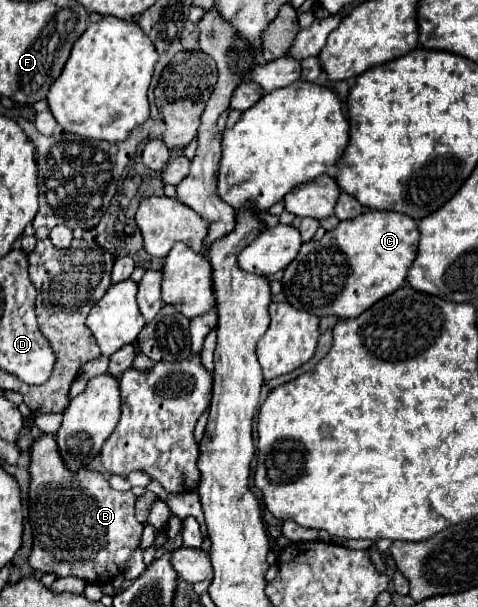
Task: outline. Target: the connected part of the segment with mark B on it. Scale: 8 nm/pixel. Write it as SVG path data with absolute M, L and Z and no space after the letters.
M42 434L38 438L38 442L34 440L32 444L32 456L30 456L30 492L28 492L28 504L32 506L30 510L30 522L32 522L32 532L34 532L34 546L32 546L32 552L28 556L28 564L38 570L38 572L50 572L50 574L56 574L58 578L64 578L64 576L74 576L74 578L80 578L84 582L90 582L90 584L102 584L102 582L108 582L112 580L114 576L122 574L128 560L130 560L130 554L140 546L140 538L142 538L142 524L134 518L134 494L132 492L116 492L110 488L108 480L100 474L100 472L92 472L92 470L80 470L78 474L70 472L60 454L58 454L58 448L56 448L56 440L54 436L50 434Z

